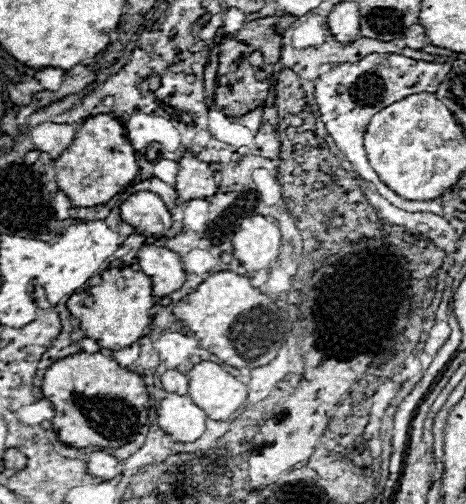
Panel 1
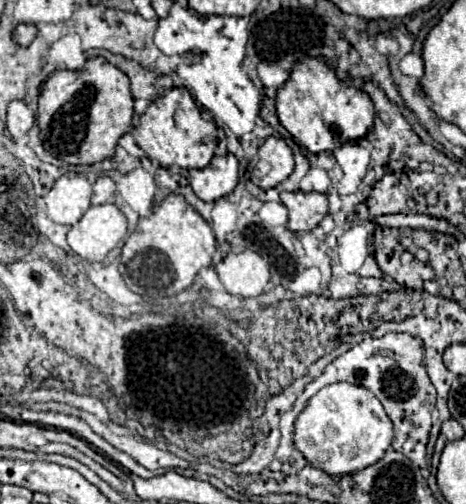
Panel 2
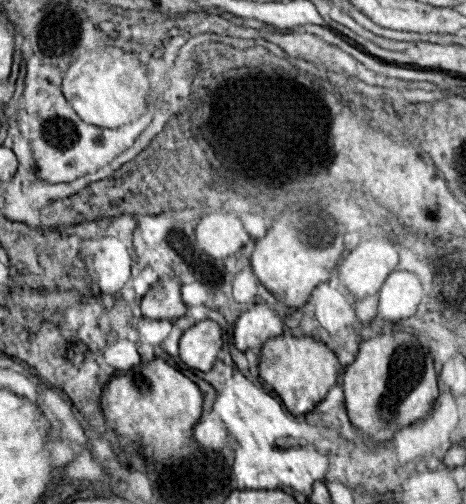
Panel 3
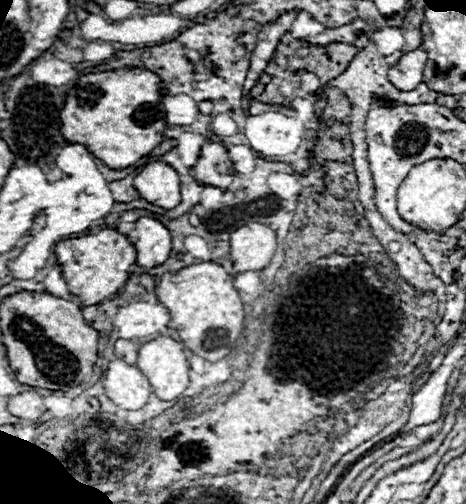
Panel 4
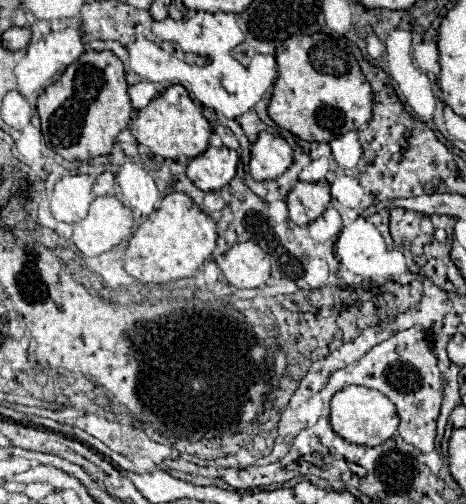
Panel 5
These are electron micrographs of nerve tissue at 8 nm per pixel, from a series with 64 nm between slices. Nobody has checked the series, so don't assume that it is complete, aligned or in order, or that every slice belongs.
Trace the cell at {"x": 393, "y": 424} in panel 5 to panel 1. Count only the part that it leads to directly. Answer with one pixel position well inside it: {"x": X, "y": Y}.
{"x": 418, "y": 148}

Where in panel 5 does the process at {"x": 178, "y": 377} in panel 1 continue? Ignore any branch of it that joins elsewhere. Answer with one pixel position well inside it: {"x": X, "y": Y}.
{"x": 103, "y": 184}

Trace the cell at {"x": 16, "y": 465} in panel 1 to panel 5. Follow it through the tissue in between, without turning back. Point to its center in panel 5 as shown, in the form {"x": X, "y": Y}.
{"x": 15, "y": 39}

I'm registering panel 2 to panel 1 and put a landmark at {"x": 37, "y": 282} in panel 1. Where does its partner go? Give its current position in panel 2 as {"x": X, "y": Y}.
{"x": 202, "y": 57}

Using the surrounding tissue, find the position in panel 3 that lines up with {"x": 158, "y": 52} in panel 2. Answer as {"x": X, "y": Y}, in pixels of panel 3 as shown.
{"x": 321, "y": 447}

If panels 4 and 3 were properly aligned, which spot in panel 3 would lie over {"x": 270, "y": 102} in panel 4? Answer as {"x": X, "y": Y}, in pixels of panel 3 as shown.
{"x": 81, "y": 278}

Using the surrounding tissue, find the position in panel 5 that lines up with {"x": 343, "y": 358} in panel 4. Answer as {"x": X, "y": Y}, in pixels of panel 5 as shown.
{"x": 173, "y": 392}

